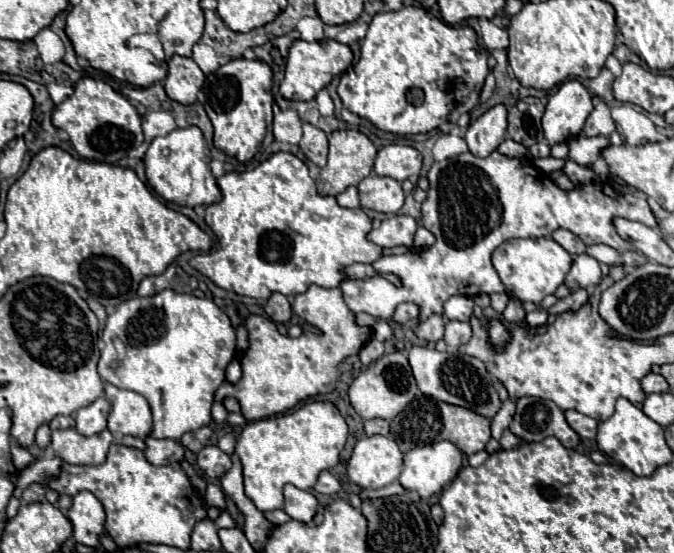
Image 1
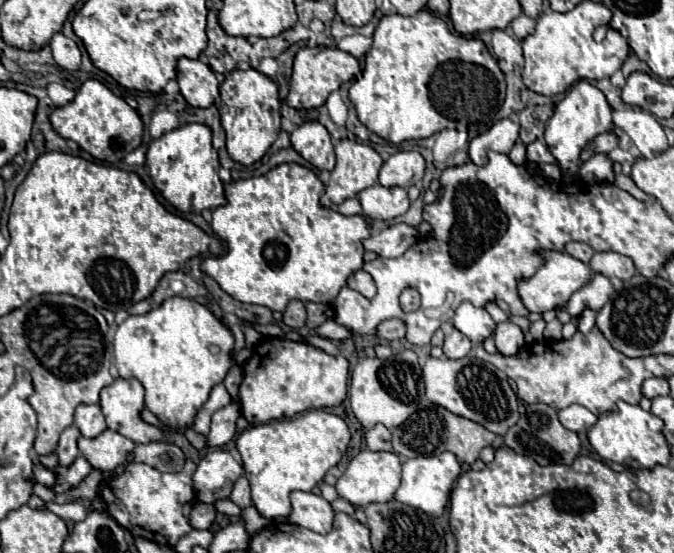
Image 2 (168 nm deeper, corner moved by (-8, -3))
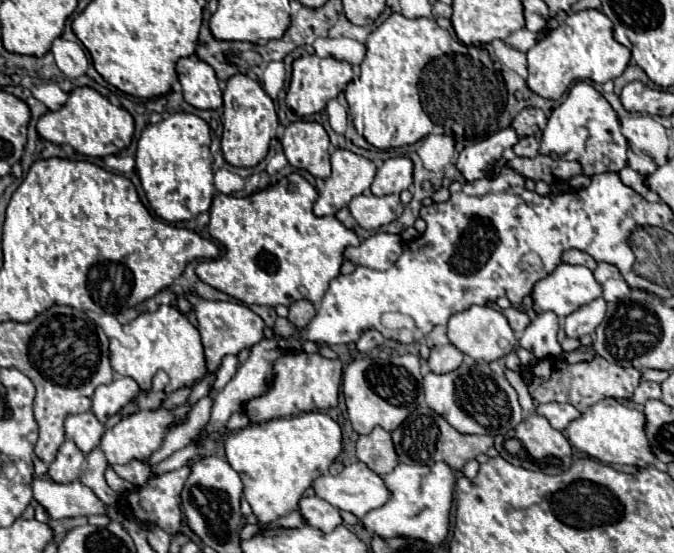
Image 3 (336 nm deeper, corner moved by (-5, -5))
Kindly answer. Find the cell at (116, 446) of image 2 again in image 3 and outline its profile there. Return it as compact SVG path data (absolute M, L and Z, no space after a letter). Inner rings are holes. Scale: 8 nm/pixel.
M159 371L155 375L155 379L153 379L153 389L139 393L139 397L137 397L139 411L135 415L129 415L121 423L117 423L115 427L105 431L105 435L101 437L99 449L103 451L103 455L105 455L109 465L123 465L123 463L127 463L131 459L145 459L145 457L149 457L153 451L157 451L161 447L161 441L163 441L165 433L169 431L169 425L175 419L185 419L187 417L187 413L189 413L187 405L183 405L183 407L179 407L175 411L165 411L165 409L159 407L159 403L165 399L163 387L165 387L167 381L169 381L167 373Z

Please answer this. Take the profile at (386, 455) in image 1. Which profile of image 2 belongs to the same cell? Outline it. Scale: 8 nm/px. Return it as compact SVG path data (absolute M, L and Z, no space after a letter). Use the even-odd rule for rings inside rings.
M364 449L350 461L342 477L338 477L334 489L338 491L342 499L352 503L354 507L364 509L370 503L386 503L392 499L394 491L400 487L400 467L402 467L400 457L396 453L384 453L384 451L374 453Z

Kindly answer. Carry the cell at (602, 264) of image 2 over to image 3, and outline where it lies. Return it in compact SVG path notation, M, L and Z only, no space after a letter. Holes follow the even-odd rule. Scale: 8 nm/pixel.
M599 263L597 265L597 269L593 271L593 275L595 275L595 279L599 281L599 283L603 283L605 279L621 279L621 271L615 267L615 265L611 265L611 263Z

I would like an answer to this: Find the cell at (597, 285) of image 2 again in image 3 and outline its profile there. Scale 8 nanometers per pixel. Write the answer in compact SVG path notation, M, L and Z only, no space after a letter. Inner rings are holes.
M599 297L587 305L581 305L577 311L573 311L571 315L567 315L565 319L565 331L567 337L583 337L595 331L595 327L599 325L599 321L603 321L603 313L605 313L605 299Z

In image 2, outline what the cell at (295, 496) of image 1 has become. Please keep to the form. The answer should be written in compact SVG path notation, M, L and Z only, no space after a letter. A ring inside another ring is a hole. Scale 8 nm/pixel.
M294 491L290 497L292 497L292 513L288 515L288 523L312 529L322 535L332 531L334 511L324 497L304 491Z

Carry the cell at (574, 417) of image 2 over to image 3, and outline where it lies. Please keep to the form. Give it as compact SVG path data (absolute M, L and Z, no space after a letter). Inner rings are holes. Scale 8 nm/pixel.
M547 403L547 405L539 405L535 411L539 415L543 415L543 417L547 417L549 423L551 423L551 427L559 429L559 431L565 431L571 421L575 421L575 419L581 417L581 413L573 405L569 405L569 403L565 403L565 405Z

